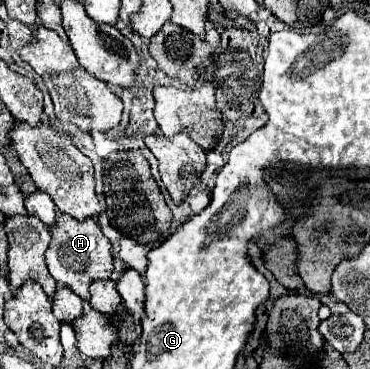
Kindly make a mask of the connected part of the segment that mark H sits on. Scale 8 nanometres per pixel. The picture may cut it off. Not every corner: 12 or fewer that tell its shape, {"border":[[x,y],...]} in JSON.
{"border":[[58,214],[46,264],[58,286],[88,302],[114,270],[94,218]]}

